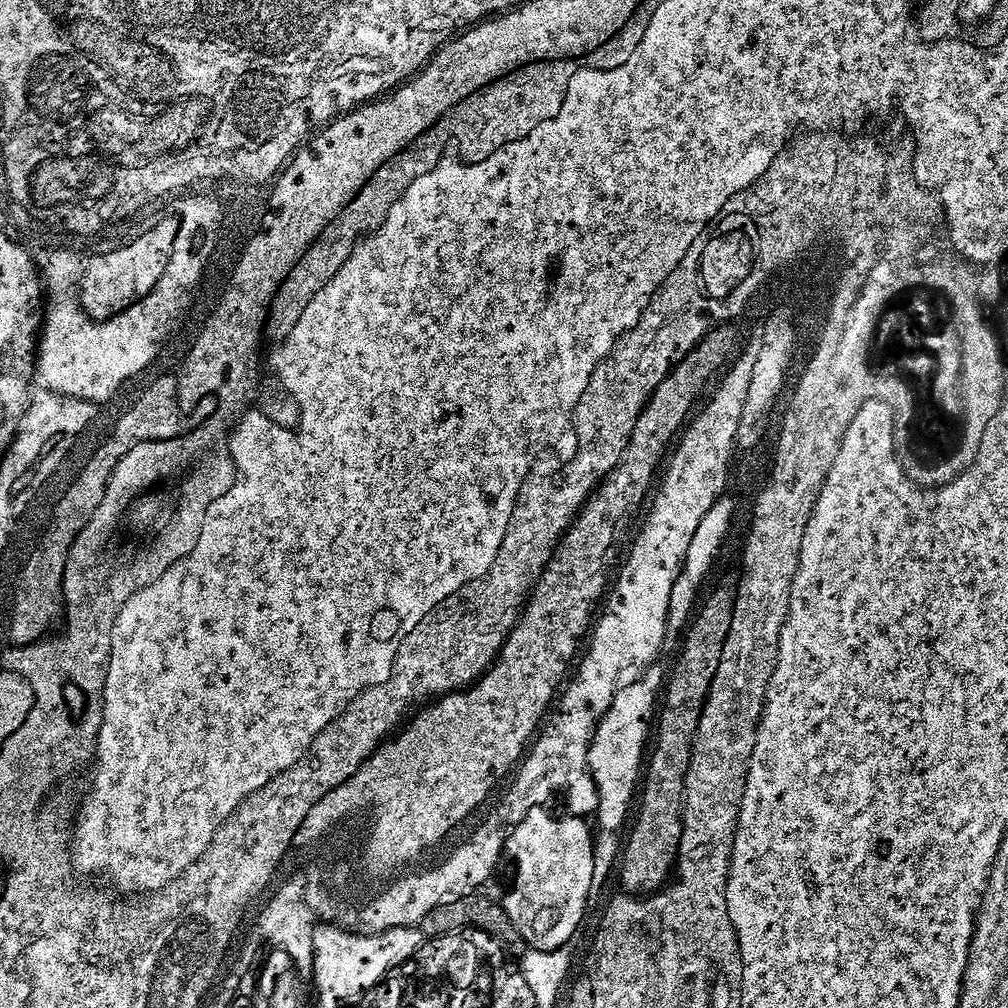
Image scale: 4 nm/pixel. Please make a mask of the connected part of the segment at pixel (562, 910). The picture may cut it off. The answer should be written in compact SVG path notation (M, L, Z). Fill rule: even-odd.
M547 807L536 808L515 827L516 893L506 901L506 909L515 924L515 931L520 936L524 935L533 949L558 951L559 948L569 947L577 939L576 931L584 920L588 899L594 895L594 832L592 828L588 829L587 819L571 814L564 814L564 817L551 816L548 811Z

